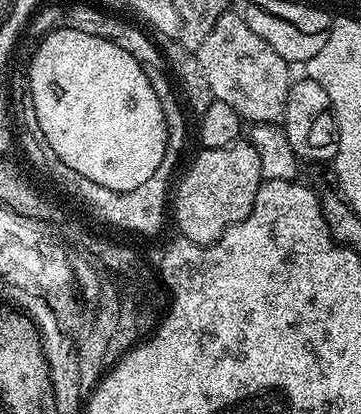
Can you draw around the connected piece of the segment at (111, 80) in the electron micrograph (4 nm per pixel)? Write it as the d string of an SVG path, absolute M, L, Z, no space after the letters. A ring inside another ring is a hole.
M55 28L47 36L39 41L40 45L36 48L36 53L32 56L32 61L28 64L28 88L27 95L32 97L34 114L50 150L65 164L70 166L70 170L78 170L78 174L96 182L106 190L130 191L135 187L142 186L158 166L162 166L162 158L166 154L168 145L168 127L166 118L162 114L162 102L158 102L158 94L154 94L154 86L150 86L150 78L146 78L146 70L134 58L134 54L126 54L122 46L114 46L106 38L98 38L94 34L82 34L82 30L70 30L69 28Z

